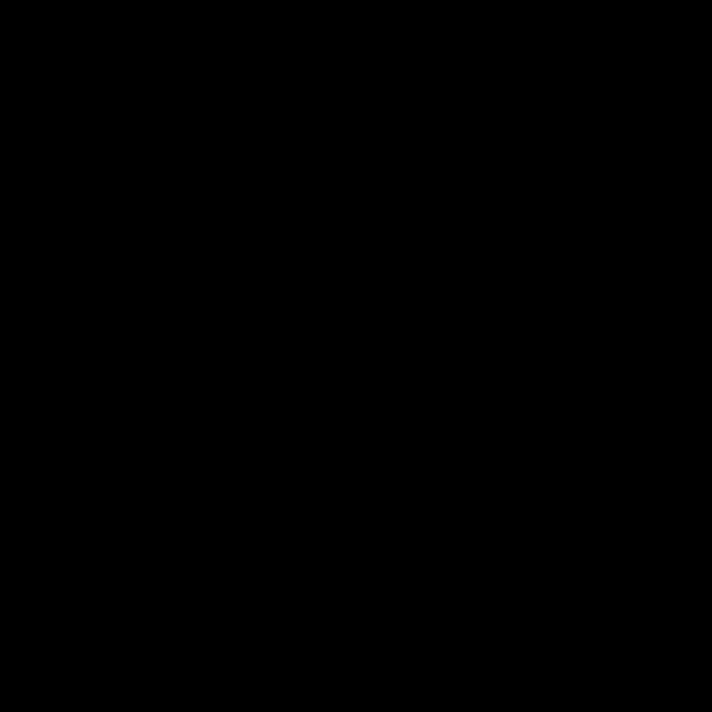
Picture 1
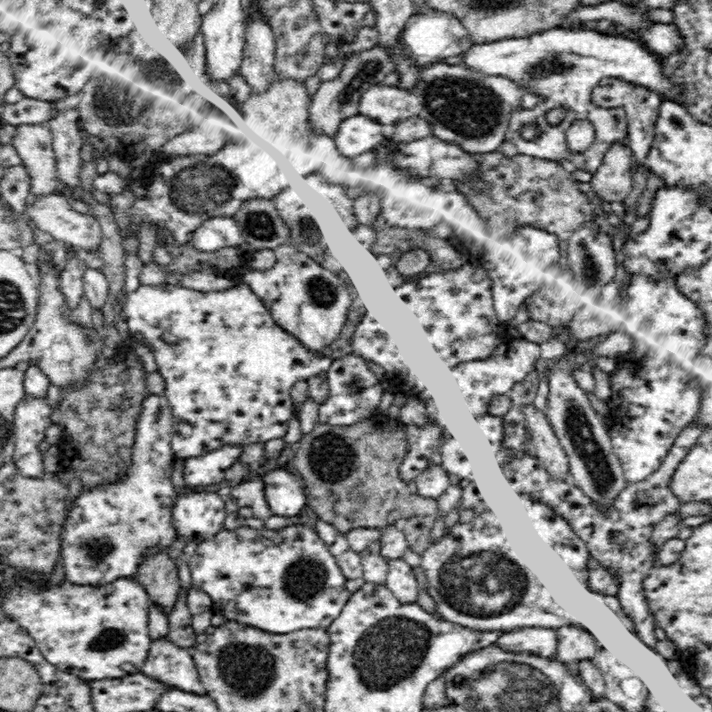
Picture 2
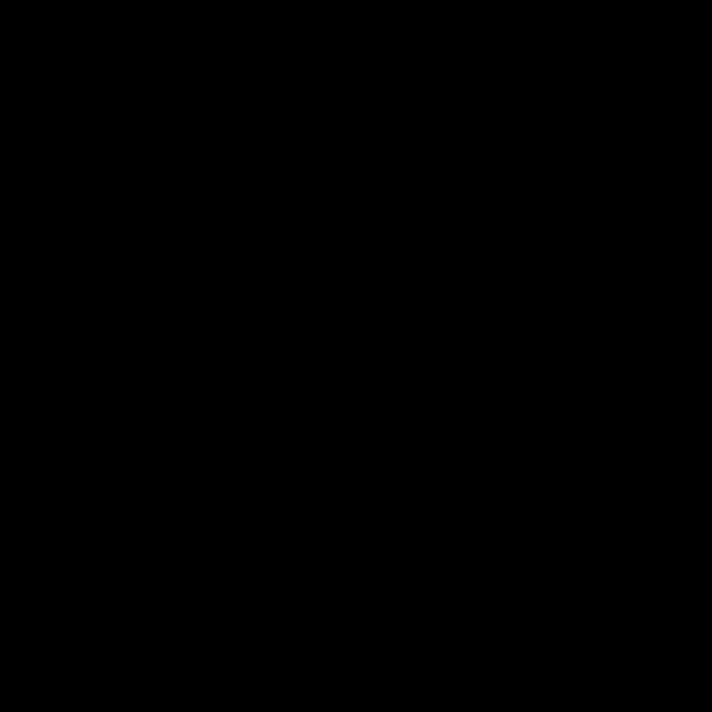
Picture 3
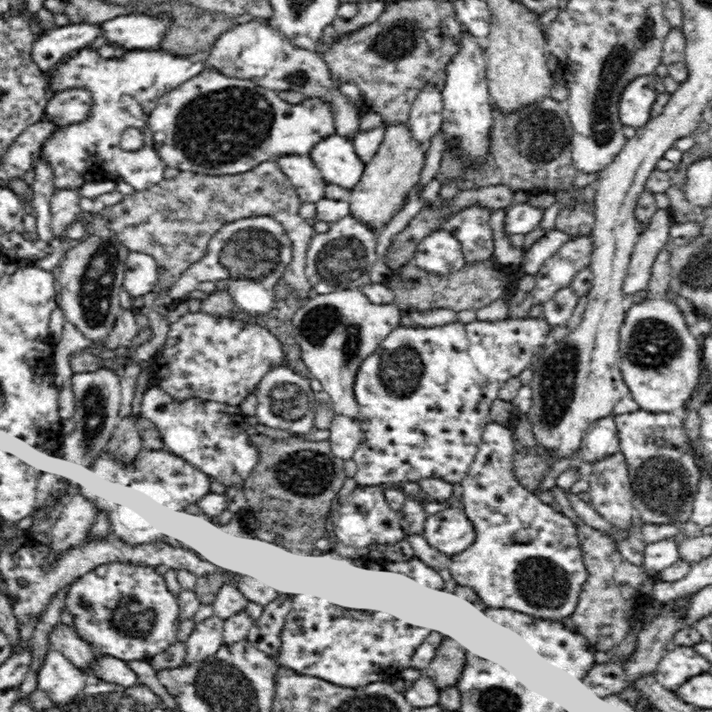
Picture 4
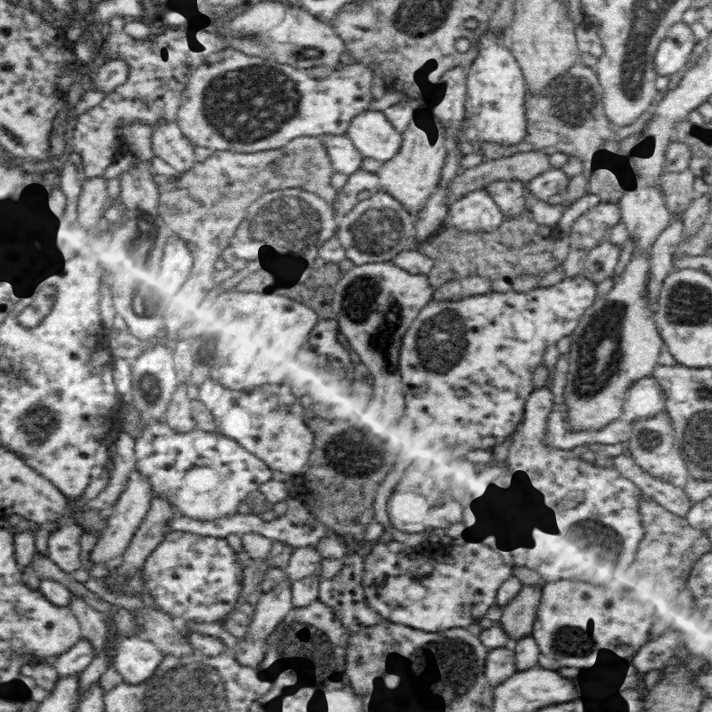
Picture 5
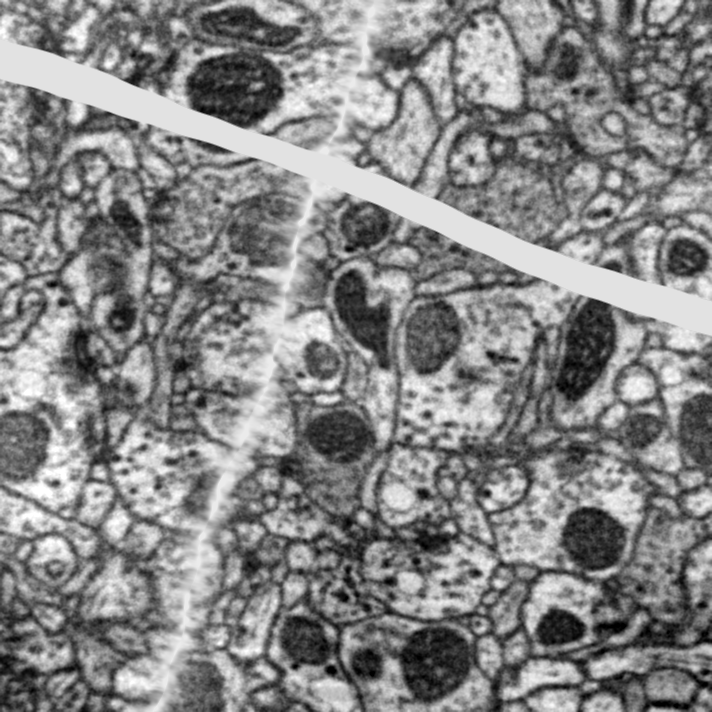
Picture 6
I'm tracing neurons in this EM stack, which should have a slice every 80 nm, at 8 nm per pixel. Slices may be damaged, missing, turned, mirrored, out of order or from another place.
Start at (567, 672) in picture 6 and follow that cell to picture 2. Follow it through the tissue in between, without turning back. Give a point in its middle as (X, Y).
(201, 709)

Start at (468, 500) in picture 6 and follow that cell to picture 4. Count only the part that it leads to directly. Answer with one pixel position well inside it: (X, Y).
(436, 561)

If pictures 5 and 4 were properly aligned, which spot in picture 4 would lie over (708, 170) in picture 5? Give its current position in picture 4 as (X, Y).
(676, 211)

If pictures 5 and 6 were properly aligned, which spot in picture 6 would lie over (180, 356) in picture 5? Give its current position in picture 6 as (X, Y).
(161, 361)

